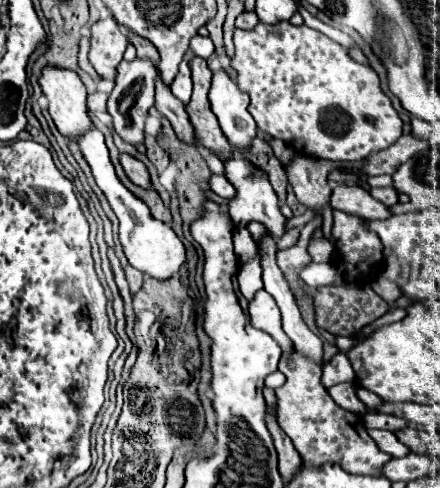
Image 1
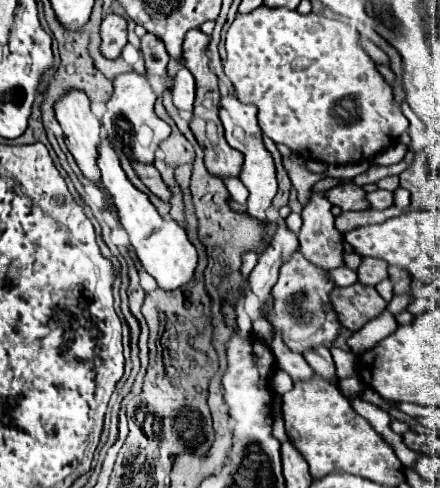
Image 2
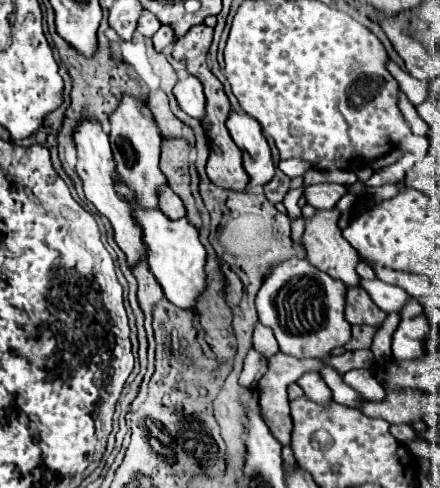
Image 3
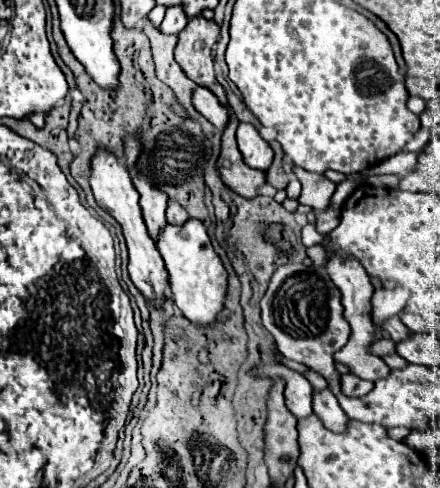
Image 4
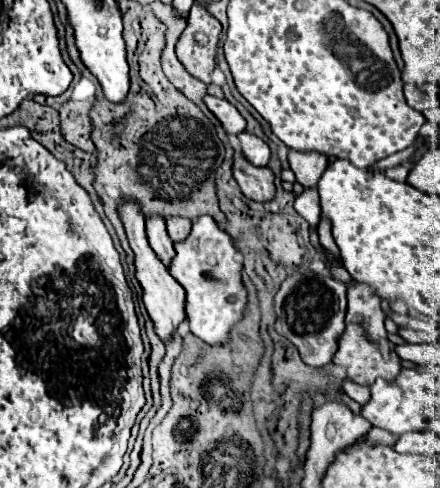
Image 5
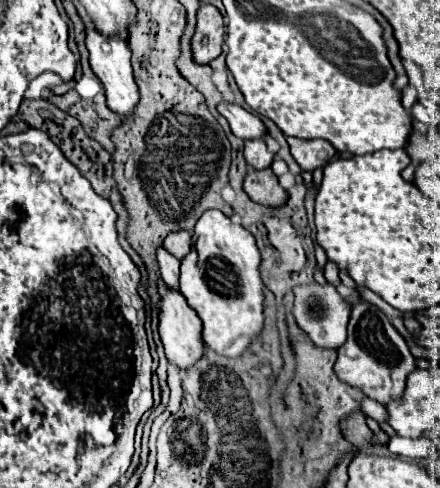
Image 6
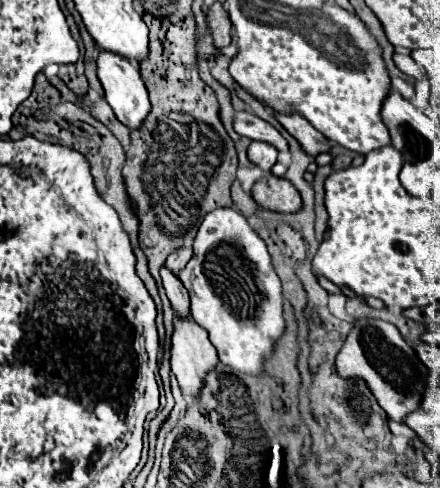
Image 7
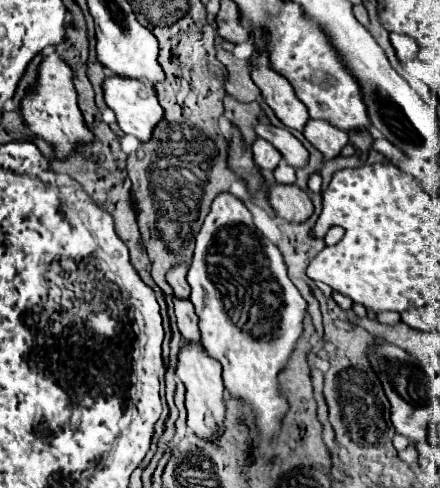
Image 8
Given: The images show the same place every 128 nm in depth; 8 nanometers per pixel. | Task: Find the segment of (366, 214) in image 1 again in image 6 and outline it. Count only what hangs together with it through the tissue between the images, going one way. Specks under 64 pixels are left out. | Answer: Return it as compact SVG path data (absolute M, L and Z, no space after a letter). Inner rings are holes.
M292 138L286 140L290 144L292 158L300 164L302 170L308 172L326 166L336 154L336 150L330 144L326 144L326 140L292 140Z

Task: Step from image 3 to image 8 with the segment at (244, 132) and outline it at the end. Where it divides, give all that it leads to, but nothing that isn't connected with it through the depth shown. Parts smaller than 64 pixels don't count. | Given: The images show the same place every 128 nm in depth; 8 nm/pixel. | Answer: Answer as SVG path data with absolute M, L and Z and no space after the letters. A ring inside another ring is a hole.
M256 138L254 146L252 146L252 158L254 158L254 164L258 168L264 168L264 170L274 170L280 162L280 152L266 140L262 138Z

